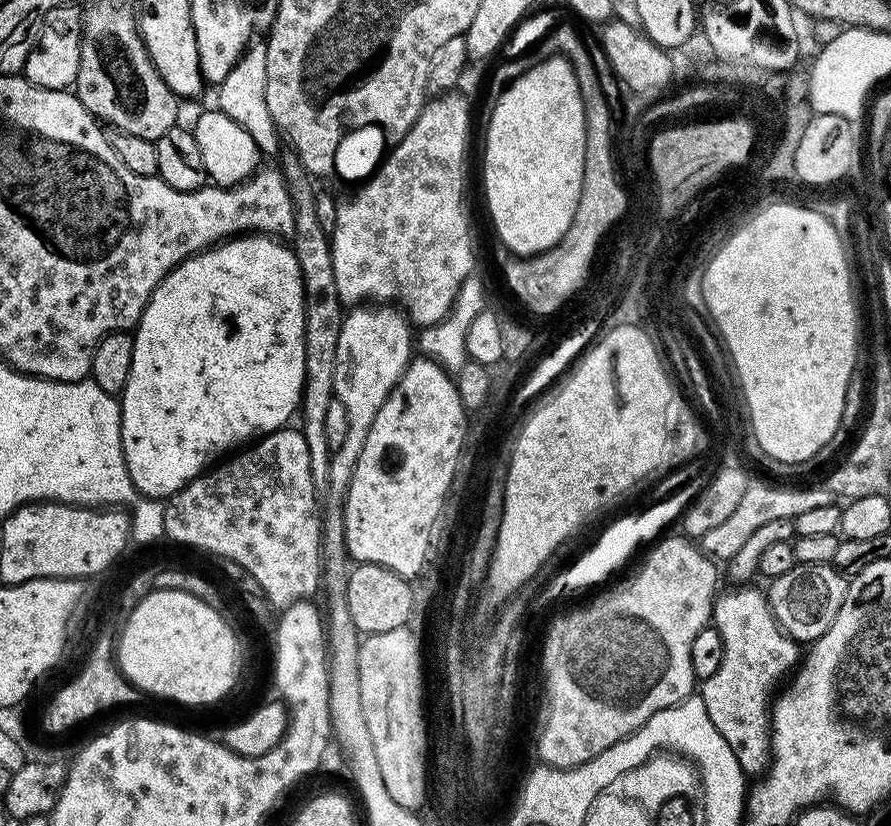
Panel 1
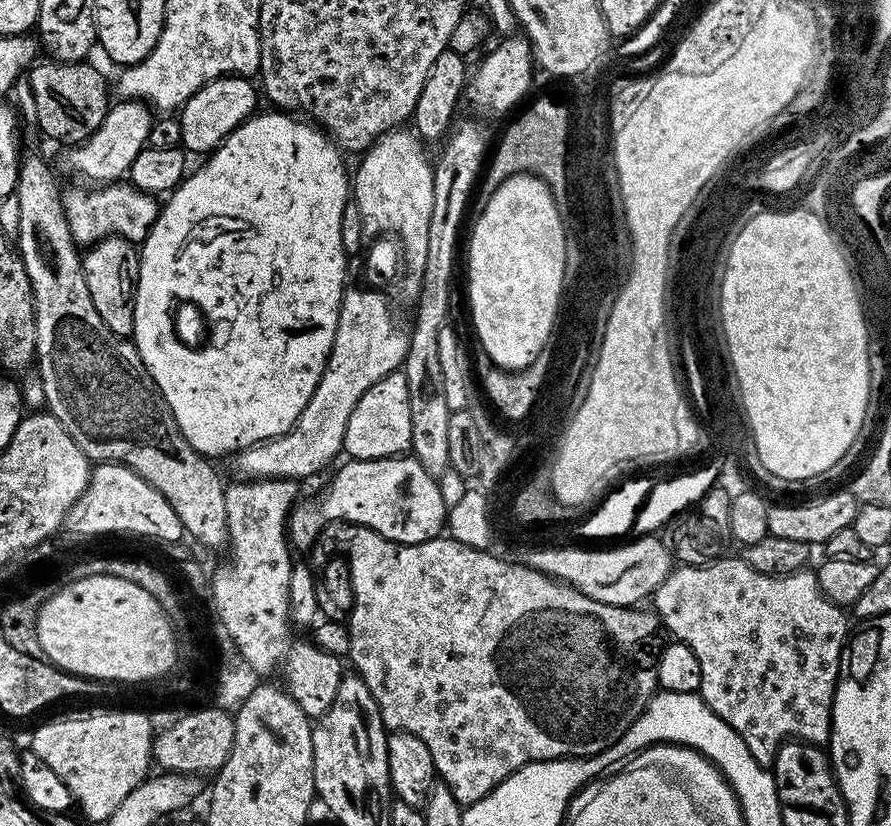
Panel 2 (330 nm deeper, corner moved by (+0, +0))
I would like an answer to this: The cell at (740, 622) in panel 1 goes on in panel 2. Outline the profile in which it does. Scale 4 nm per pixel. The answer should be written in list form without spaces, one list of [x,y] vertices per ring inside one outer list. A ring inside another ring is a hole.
[[[721,558],[712,561],[711,564],[685,564],[673,567],[672,572],[658,586],[654,594],[654,611],[659,623],[664,624],[673,632],[675,639],[681,644],[690,646],[694,650],[694,658],[698,658],[698,666],[702,666],[702,682],[698,695],[704,699],[706,706],[726,722],[746,742],[746,750],[754,754],[754,762],[758,762],[763,768],[771,769],[776,760],[780,747],[787,740],[805,740],[807,744],[827,745],[832,735],[832,703],[836,693],[836,684],[840,681],[840,661],[844,659],[844,650],[850,639],[850,627],[848,628],[848,616],[841,605],[836,604],[826,594],[822,594],[822,586],[818,582],[815,571],[805,570],[786,574],[785,576],[771,576],[770,574],[758,574],[742,558],[728,560]]]

